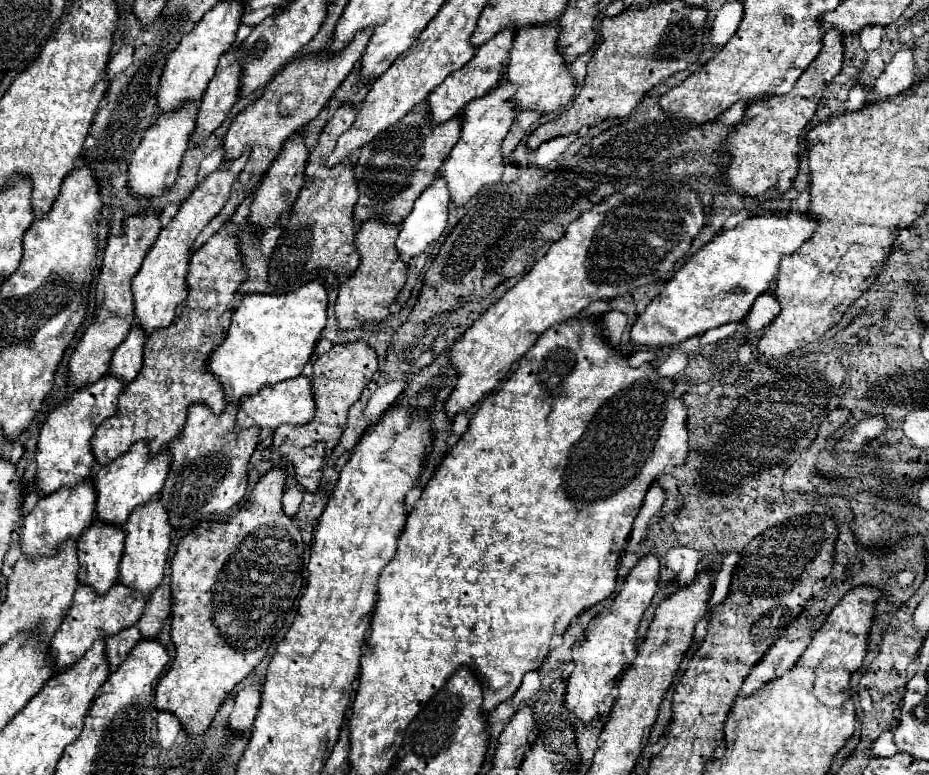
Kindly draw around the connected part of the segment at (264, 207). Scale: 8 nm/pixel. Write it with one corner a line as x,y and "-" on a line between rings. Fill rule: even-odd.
301,132
297,134
291,134
289,140
283,144
281,152
275,156
273,164
269,166
269,170
265,172
265,178
263,178
263,184
261,188
255,192
255,200
251,204
251,214
249,214
249,222
255,226
255,228
269,228
269,226
275,226
277,220
279,220
279,214
283,210
287,210
289,206
295,202
301,186
303,186
303,176
305,176
305,164
307,164
307,156
309,156
309,150
305,146
305,138

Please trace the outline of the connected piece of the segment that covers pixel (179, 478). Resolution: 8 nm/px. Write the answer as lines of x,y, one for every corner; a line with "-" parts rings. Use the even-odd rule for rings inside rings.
227,402
225,412
221,416
215,416
213,410
207,408
207,404
193,404
189,408
189,416
187,416
187,424
183,432
169,442
169,452
173,456
171,472
167,474
167,480
159,498
169,510
169,520
175,528
179,528
181,524
197,524
199,518
207,520
213,514
223,514
243,500
245,488
247,488
247,464
253,450
259,444
261,428
245,428
239,432
239,428
235,428
237,410
239,410
239,404

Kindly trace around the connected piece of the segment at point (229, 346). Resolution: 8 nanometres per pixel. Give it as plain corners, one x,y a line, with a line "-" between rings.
321,278
293,292
247,294
233,312
227,340
207,362
209,370
221,378
227,400
239,400
259,392
259,388
267,384
301,376
325,328
327,304
327,290

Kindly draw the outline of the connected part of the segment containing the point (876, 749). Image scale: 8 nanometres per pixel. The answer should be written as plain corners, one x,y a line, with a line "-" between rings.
883,732
877,738
877,742
873,742
873,746
871,746
871,754
873,756
893,756
895,752
897,752
897,748
895,748
891,732

